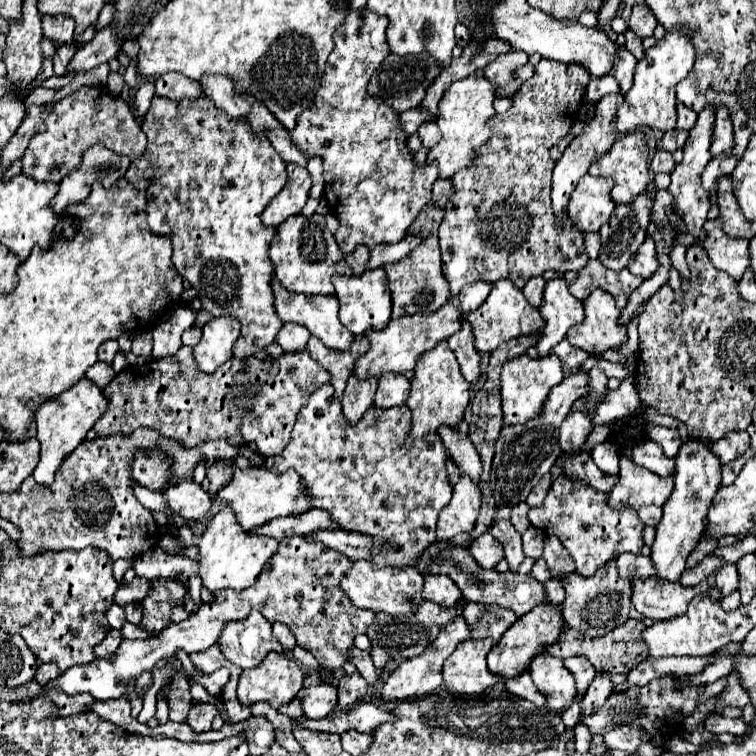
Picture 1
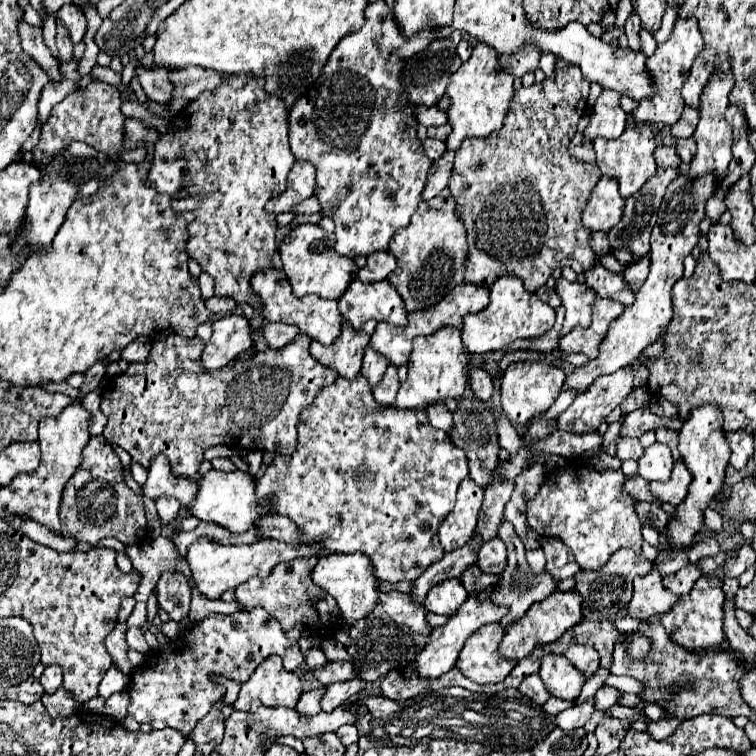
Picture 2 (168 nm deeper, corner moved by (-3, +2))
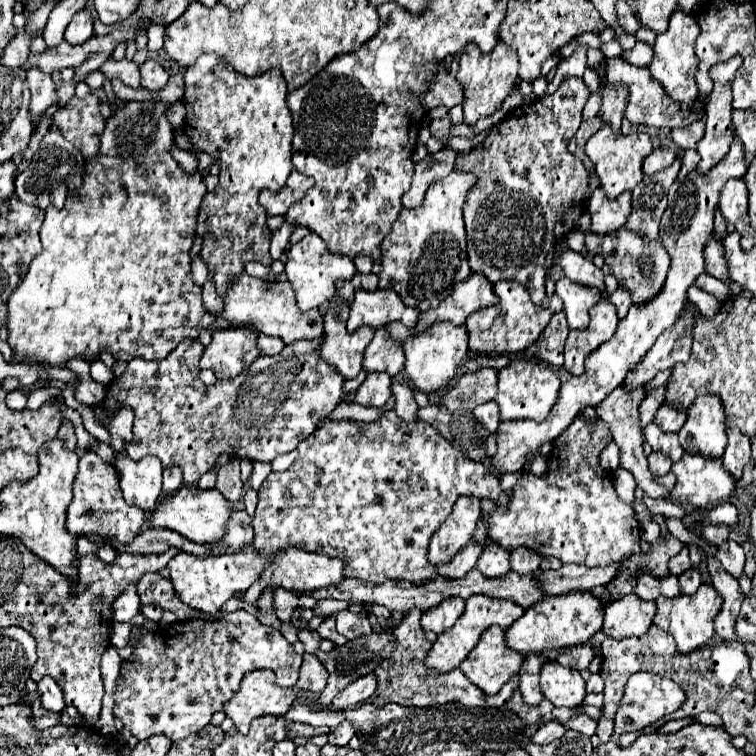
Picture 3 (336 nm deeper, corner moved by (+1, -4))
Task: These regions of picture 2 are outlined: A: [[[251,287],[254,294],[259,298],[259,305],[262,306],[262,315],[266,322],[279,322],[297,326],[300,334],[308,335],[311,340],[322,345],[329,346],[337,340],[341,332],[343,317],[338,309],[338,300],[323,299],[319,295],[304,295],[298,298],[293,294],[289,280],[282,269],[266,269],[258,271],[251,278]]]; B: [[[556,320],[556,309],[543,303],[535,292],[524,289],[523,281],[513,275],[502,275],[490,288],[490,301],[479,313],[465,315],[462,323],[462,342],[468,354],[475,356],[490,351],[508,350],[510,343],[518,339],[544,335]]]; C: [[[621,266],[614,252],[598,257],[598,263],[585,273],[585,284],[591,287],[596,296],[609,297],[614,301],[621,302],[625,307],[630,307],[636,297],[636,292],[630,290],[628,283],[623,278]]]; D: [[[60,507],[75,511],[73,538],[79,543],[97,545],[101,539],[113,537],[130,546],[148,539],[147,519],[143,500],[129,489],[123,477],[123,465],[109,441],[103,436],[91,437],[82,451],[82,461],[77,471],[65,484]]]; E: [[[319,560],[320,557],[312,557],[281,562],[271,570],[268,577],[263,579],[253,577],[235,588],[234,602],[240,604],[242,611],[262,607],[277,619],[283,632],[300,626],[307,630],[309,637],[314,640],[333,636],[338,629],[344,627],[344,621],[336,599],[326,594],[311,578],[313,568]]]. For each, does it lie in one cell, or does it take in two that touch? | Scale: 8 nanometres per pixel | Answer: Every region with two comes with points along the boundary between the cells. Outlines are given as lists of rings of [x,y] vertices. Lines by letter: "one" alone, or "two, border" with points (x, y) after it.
A: one
B: one
C: two, border (598, 262), (610, 270), (621, 272)
D: one
E: one

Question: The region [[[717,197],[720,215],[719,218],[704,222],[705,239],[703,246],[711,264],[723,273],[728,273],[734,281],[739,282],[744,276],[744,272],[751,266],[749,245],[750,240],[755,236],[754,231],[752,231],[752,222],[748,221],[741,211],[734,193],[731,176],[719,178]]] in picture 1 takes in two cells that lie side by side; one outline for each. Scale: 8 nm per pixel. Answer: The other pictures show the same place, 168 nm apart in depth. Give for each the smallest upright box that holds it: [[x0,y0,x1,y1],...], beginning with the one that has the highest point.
[[717,176,752,240],[703,218,751,282]]

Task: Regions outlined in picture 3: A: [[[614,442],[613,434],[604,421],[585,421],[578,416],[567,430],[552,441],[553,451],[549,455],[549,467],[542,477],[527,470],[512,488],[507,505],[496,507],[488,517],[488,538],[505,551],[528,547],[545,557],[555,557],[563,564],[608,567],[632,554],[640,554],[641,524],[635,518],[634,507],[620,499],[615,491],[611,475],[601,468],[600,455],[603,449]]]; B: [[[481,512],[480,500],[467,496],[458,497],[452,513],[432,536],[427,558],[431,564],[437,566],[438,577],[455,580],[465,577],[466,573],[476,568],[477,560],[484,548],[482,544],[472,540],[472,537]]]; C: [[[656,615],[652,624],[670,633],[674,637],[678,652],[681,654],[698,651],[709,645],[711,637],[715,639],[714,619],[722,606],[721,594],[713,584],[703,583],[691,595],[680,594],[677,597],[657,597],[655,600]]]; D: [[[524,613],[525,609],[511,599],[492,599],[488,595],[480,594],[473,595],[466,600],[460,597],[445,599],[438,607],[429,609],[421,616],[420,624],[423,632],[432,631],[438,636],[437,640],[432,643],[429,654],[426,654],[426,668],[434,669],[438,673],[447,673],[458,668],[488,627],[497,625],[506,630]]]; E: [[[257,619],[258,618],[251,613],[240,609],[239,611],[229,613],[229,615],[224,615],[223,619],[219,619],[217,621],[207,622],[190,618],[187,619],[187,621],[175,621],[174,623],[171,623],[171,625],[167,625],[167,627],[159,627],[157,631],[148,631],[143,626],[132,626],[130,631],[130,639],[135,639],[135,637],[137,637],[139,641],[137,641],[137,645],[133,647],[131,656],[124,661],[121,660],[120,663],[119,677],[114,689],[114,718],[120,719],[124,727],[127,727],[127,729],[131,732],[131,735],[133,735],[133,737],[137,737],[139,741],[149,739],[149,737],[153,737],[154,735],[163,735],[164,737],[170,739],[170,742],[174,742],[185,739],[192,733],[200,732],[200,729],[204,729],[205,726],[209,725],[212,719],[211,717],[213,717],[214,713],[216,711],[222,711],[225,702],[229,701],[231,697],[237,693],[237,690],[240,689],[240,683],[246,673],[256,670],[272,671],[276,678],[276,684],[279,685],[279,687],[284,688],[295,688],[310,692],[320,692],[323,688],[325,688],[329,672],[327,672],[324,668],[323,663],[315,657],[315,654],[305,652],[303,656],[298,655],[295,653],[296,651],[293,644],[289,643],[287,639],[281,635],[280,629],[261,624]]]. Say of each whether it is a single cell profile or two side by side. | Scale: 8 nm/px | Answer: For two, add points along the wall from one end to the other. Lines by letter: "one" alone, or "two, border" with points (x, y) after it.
A: one
B: two, border (472, 540), (449, 562), (437, 566)
C: one
D: two, border (466, 600), (463, 611), (453, 624), (437, 635)
E: two, border (303, 656), (298, 672), (295, 687)

